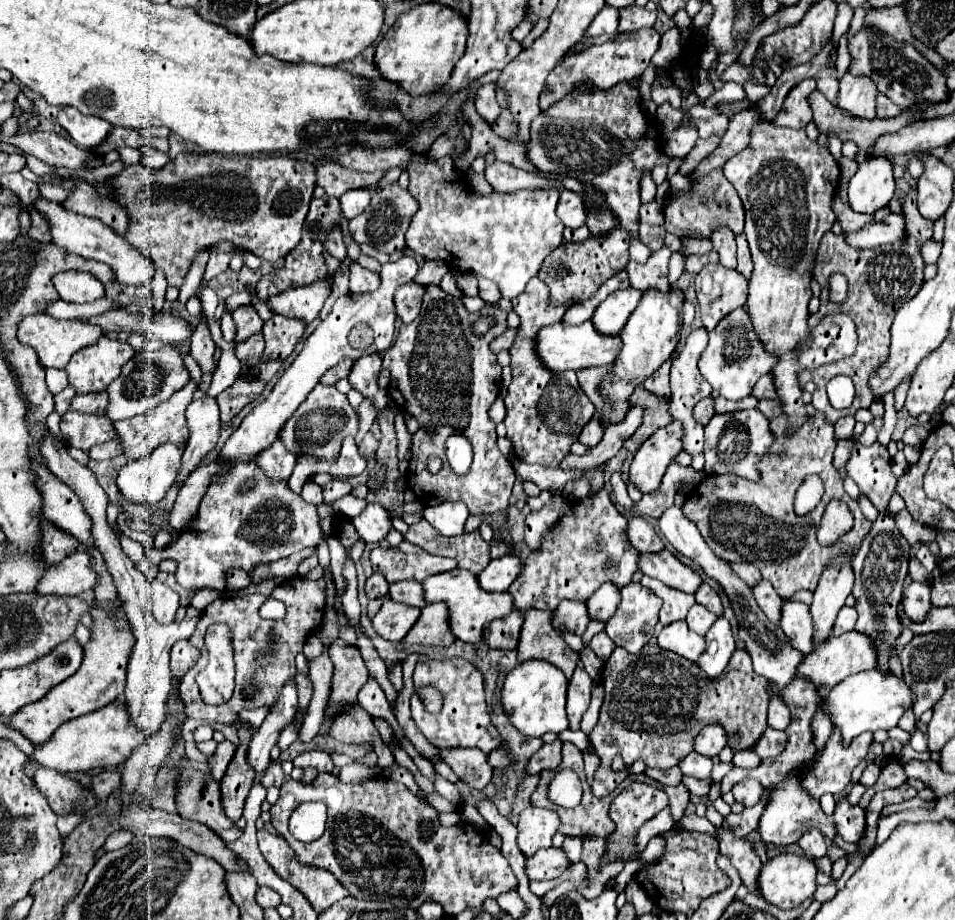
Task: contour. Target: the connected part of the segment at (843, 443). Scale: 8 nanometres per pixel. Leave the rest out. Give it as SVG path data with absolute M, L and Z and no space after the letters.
M844 438L844 440L840 440L840 442L838 442L838 446L836 446L836 454L834 454L834 464L836 464L836 466L840 466L840 468L842 468L842 466L848 462L852 446L854 446L852 438Z

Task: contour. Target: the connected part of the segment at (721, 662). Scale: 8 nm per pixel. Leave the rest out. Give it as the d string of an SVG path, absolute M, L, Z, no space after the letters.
M720 616L706 634L706 650L696 662L710 678L716 678L726 668L732 652L736 650L736 640L730 628L730 622Z

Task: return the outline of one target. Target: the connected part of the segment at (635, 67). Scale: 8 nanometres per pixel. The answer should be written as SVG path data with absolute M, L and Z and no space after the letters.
M642 28L634 32L622 32L614 40L608 40L600 46L590 46L584 52L564 58L546 78L544 90L540 94L540 108L546 110L550 104L558 102L566 92L572 92L574 84L580 80L590 80L596 90L608 90L616 86L618 82L626 82L632 78L638 78L650 64L650 58L660 46L660 34L654 28Z

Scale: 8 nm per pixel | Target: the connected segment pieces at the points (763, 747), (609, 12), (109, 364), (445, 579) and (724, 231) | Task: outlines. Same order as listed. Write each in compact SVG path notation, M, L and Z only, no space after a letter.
M768 726L764 734L758 738L758 742L754 744L754 752L760 758L774 758L784 750L784 746L786 746L786 734Z
M606 6L600 10L598 18L590 24L586 30L586 36L600 36L600 34L618 34L618 10L612 6Z
M102 336L94 346L80 350L66 366L70 386L76 394L104 392L120 376L122 366L134 358L134 348L116 338Z
M454 568L450 572L436 574L434 578L426 578L426 582L422 582L422 586L424 586L428 604L432 604L432 602L448 604L452 634L464 642L480 642L484 636L484 628L490 626L492 620L504 618L514 610L514 598L508 592L486 592L484 588L480 588L478 576L472 574L470 570Z
M718 226L712 230L710 240L714 248L720 252L720 262L724 266L734 268L736 262L736 242L734 242L734 232L728 226Z

